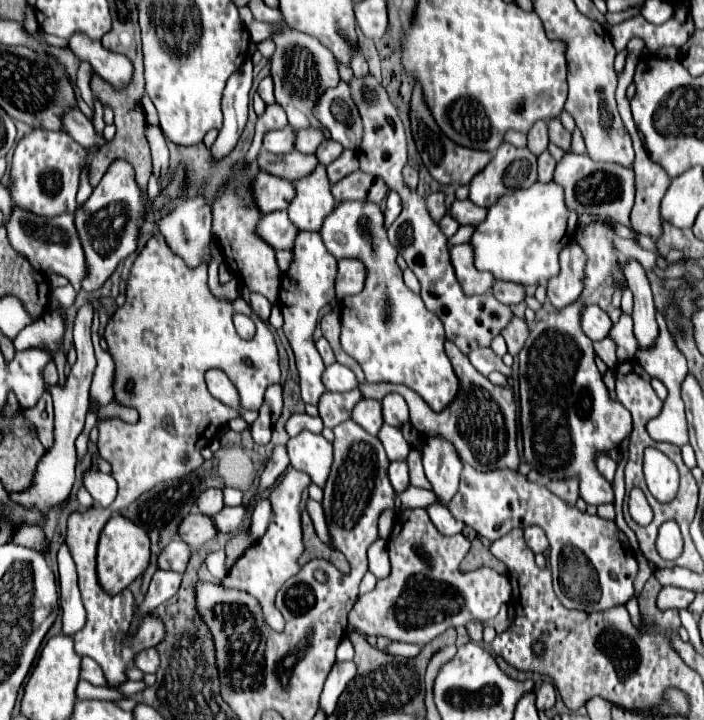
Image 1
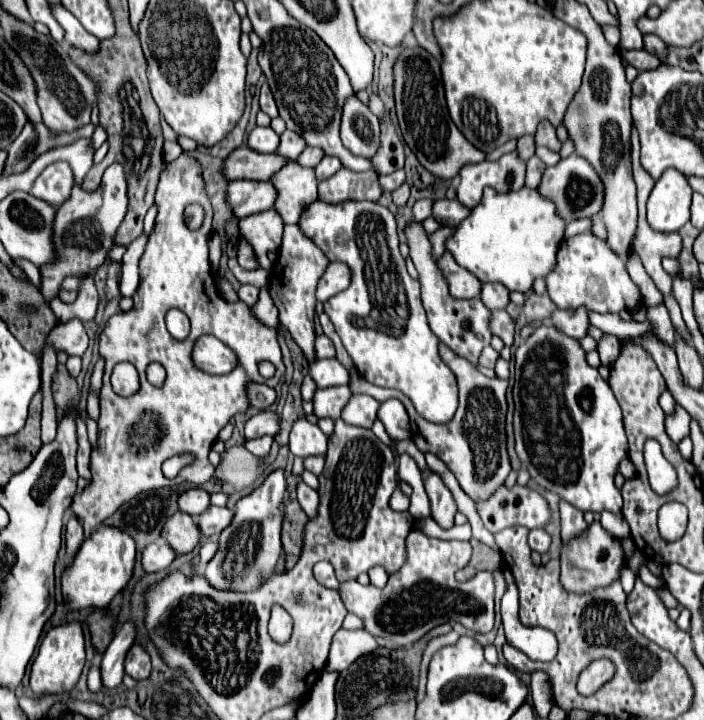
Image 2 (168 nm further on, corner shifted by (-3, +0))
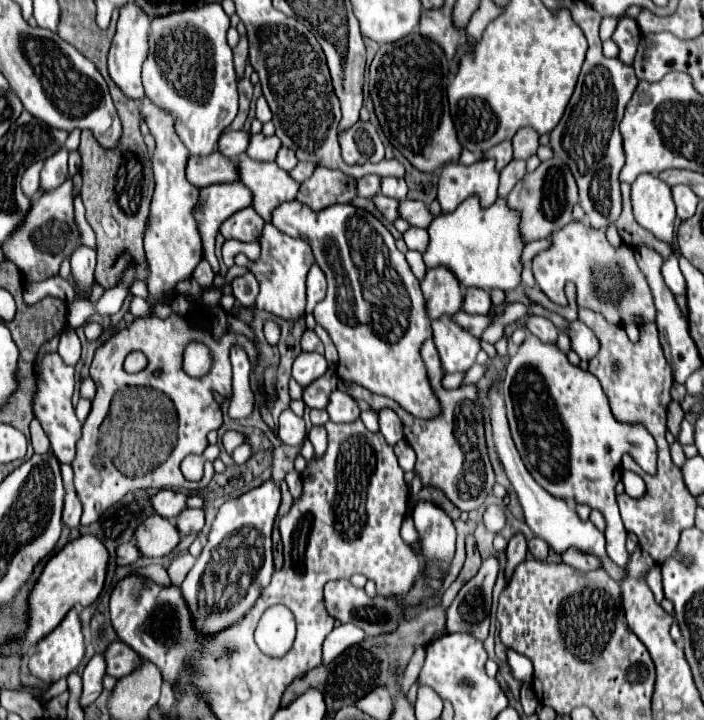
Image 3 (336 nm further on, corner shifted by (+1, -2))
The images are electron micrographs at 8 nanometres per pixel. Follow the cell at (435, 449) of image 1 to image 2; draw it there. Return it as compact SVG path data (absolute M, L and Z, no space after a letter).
M432 474L424 482L428 500L430 500L430 516L434 522L438 522L440 528L448 530L454 526L454 514L456 514L456 502L450 494L450 490L444 486L438 474Z

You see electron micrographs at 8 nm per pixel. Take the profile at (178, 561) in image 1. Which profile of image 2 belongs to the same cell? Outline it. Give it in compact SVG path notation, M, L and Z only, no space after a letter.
M154 542L154 544L148 544L148 546L142 550L142 568L144 568L146 572L166 570L174 558L176 558L176 556L172 554L172 550L170 550L168 544L164 544L164 542Z

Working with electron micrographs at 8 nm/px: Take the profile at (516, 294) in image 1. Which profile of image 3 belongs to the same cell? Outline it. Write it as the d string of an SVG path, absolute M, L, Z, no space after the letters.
M468 288L464 292L464 310L468 314L488 314L492 310L490 292L480 288Z

